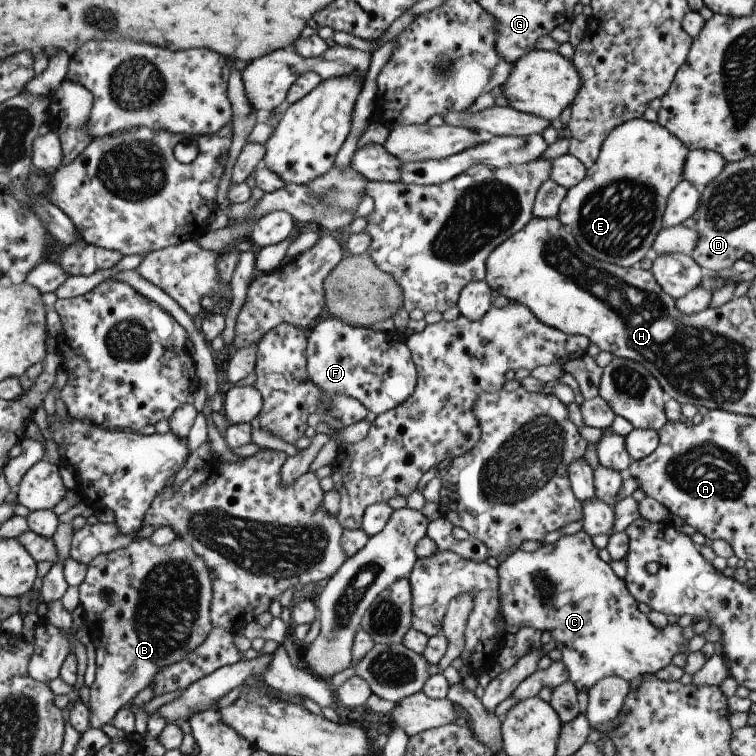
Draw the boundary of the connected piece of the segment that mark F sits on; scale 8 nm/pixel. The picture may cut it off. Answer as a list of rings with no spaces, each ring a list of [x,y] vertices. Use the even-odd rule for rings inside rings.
[[[324,316],[319,318],[318,323],[311,328],[309,336],[306,337],[304,353],[308,380],[320,390],[316,408],[319,414],[328,412],[332,397],[345,395],[358,400],[369,412],[378,415],[401,405],[408,396],[411,396],[416,385],[417,373],[409,349],[404,337],[395,331],[384,333],[365,327],[351,327],[338,318]]]

